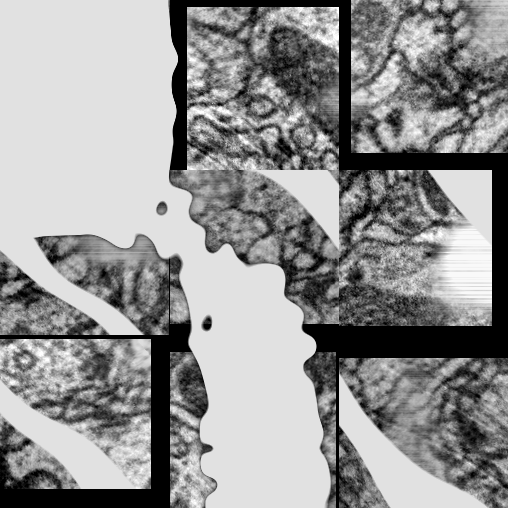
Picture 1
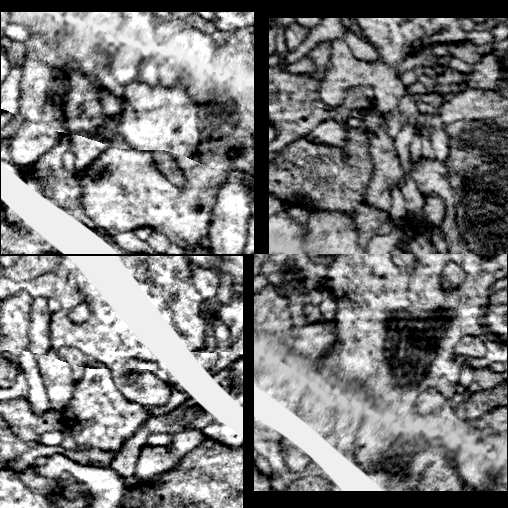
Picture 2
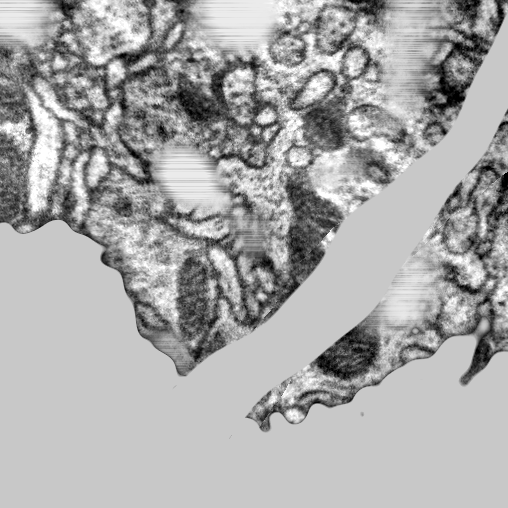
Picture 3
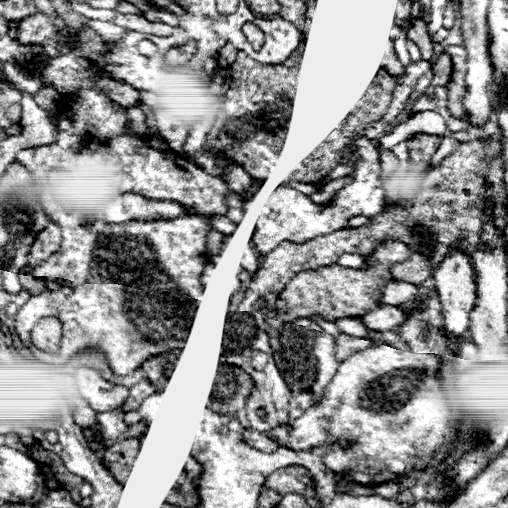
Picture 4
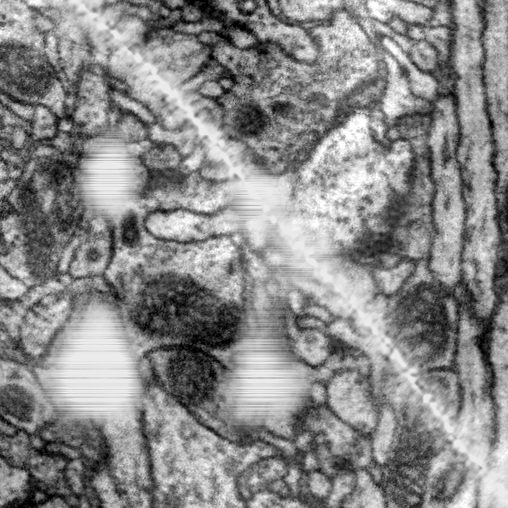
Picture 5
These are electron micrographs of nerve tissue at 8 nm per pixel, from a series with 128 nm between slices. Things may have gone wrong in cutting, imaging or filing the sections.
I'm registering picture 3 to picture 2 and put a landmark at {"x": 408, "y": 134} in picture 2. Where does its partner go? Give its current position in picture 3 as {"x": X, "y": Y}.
{"x": 73, "y": 100}

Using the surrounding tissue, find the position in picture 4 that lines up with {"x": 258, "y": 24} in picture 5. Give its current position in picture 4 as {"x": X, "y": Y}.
{"x": 233, "y": 24}

